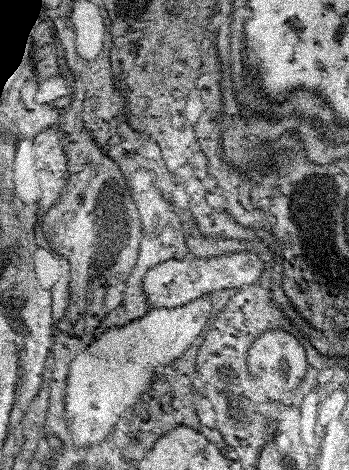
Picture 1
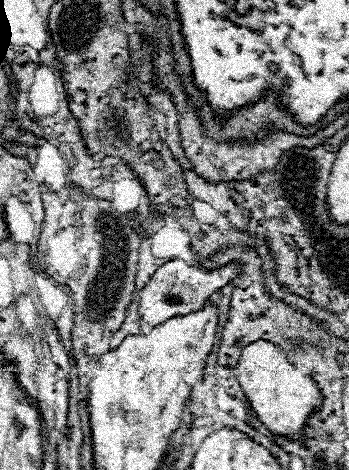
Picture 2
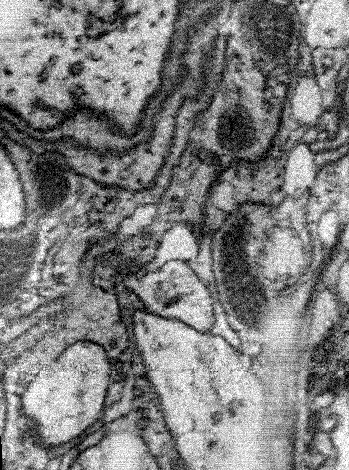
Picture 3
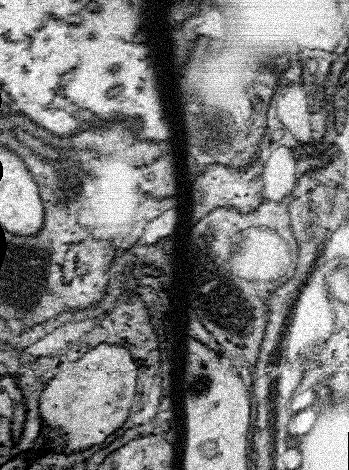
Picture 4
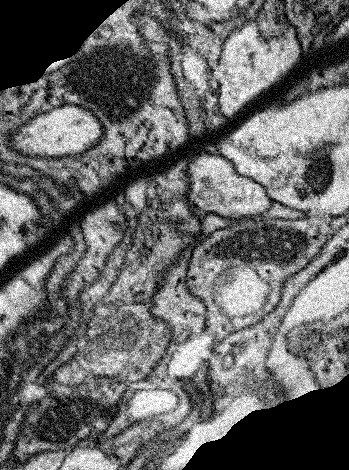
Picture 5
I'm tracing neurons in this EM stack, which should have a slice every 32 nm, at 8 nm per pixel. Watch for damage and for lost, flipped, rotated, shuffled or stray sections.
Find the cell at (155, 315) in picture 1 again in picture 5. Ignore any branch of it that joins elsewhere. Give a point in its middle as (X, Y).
(331, 156)

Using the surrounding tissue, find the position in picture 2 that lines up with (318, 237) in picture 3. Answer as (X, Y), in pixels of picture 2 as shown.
(30, 237)

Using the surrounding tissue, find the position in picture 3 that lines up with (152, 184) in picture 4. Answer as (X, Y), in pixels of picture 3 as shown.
(126, 184)

